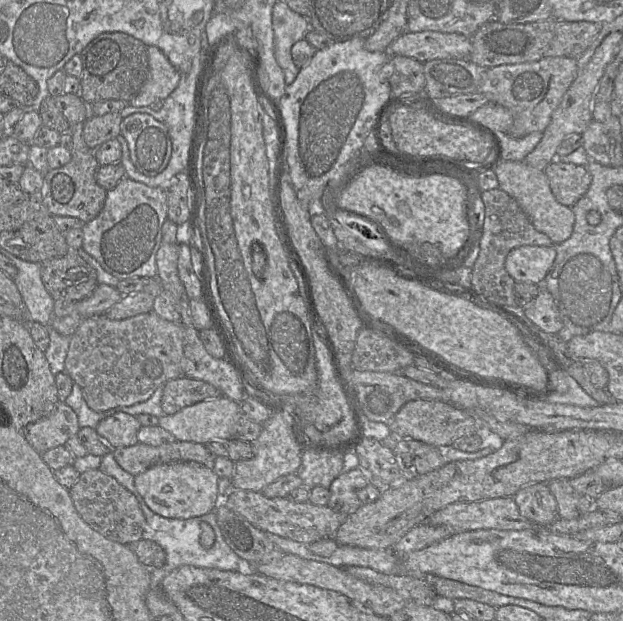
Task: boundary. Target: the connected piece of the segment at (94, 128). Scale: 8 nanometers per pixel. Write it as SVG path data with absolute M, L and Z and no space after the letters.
M120 112L102 116L89 115L83 125L84 142L90 149L95 150L104 142L116 139L120 134L122 120Z

